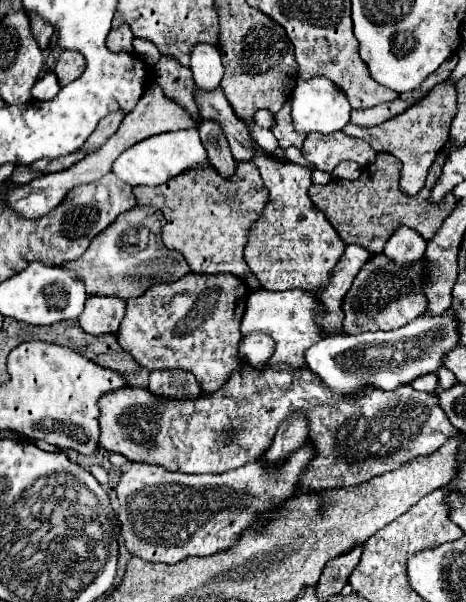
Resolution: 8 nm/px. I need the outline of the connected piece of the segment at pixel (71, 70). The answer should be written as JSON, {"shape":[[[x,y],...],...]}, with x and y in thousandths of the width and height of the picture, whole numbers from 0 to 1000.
{"shape":[[[137,83],[120,106],[120,126],[129,133],[129,143],[142,143],[146,136],[163,133],[180,120],[180,113],[185,113],[185,100],[176,90]]]}

